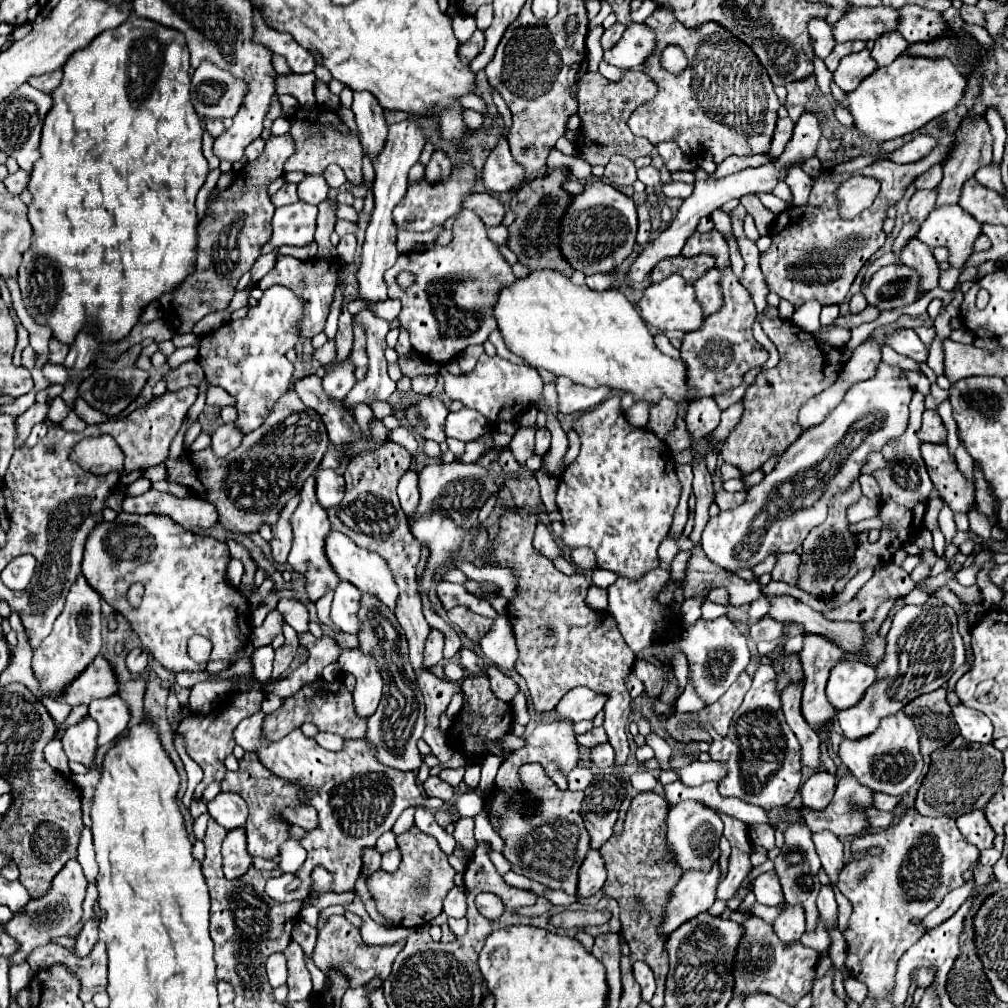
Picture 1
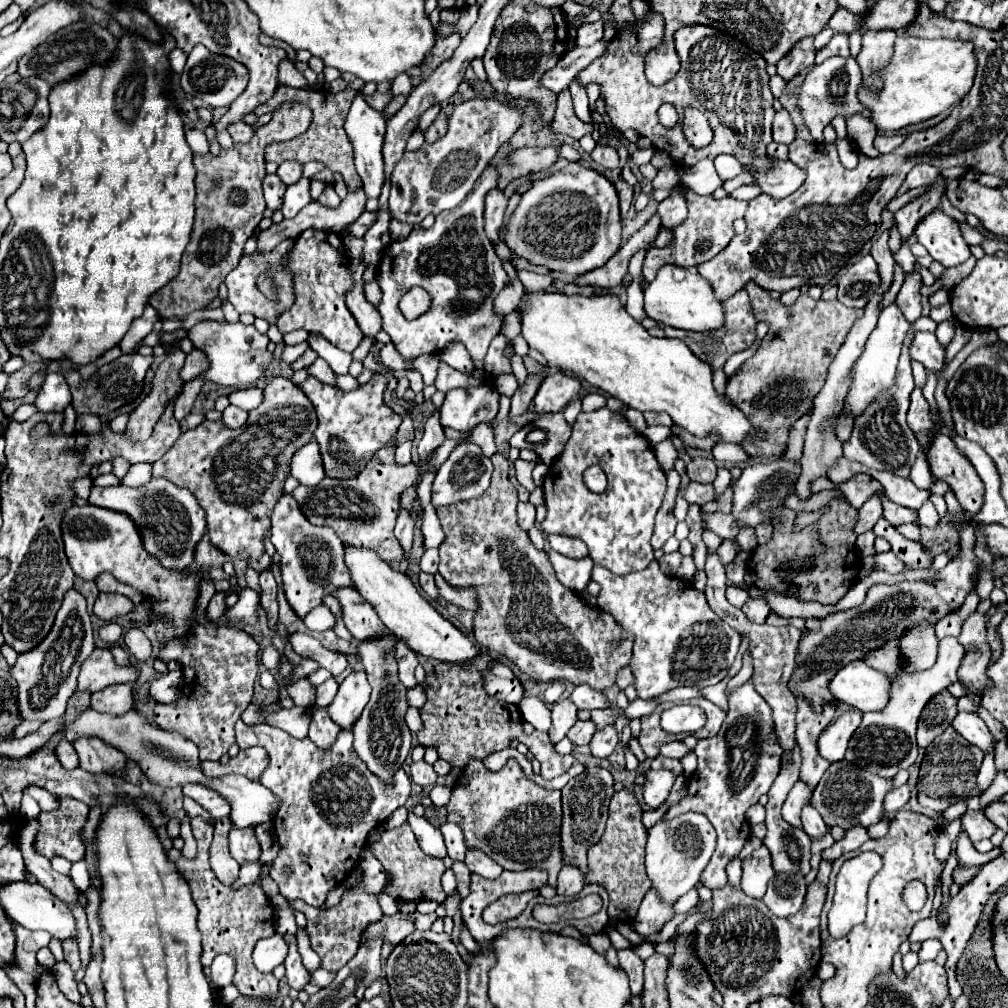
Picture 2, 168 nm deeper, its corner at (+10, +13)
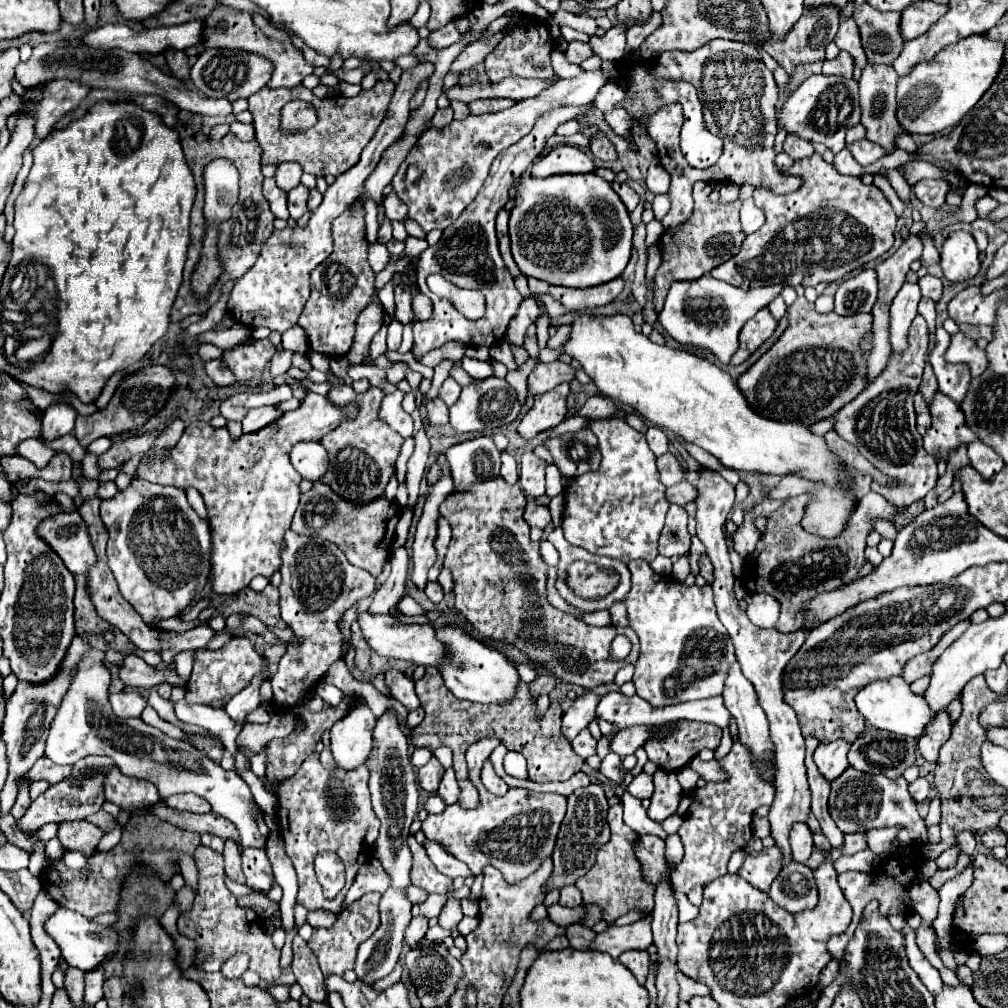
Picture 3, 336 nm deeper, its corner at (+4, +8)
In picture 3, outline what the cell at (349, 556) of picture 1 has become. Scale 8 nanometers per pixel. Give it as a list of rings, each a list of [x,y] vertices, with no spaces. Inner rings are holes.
[[[454,627],[438,629],[436,635],[448,647],[448,659],[444,661],[440,673],[444,677],[446,687],[458,699],[466,699],[466,701],[474,701],[474,703],[504,705],[516,697],[520,677],[518,677],[518,671],[514,669],[514,665],[506,659],[506,655],[502,655],[494,649],[488,649],[486,645],[478,643],[476,639],[468,637],[466,633],[462,633],[460,629],[454,629]]]

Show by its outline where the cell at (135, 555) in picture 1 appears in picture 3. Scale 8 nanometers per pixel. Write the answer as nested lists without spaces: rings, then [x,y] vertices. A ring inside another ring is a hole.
[[[60,511],[46,517],[46,521],[38,525],[38,537],[42,537],[42,541],[46,541],[50,549],[60,555],[66,569],[70,569],[74,575],[86,575],[88,569],[96,563],[96,553],[86,523],[78,511]]]

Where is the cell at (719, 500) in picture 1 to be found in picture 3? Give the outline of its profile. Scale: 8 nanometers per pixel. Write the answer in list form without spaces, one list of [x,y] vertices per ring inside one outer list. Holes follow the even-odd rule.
[[[680,481],[678,485],[672,485],[666,489],[666,499],[676,505],[684,505],[688,501],[694,501],[694,497],[696,497],[696,489],[688,481]]]

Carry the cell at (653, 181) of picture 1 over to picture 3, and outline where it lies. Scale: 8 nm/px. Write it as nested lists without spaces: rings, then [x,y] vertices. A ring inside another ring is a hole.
[[[654,161],[648,169],[648,177],[646,177],[646,185],[650,191],[654,193],[666,193],[670,189],[670,175]]]

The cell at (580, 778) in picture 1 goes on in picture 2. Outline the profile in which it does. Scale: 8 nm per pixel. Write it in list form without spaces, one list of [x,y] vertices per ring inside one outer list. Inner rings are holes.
[[[480,654],[476,660],[472,660],[472,668],[452,668],[452,664],[440,664],[440,662],[434,666],[436,678],[428,676],[424,684],[428,700],[420,710],[424,728],[416,734],[418,742],[422,746],[434,746],[440,758],[450,762],[452,766],[462,768],[464,764],[468,764],[468,760],[484,760],[496,750],[508,748],[510,742],[518,738],[538,758],[542,778],[552,780],[556,776],[562,776],[572,768],[576,758],[572,754],[570,756],[556,754],[550,738],[544,732],[534,732],[526,736],[522,732],[522,716],[518,708],[484,692],[482,672],[490,664],[490,660],[492,656]]]

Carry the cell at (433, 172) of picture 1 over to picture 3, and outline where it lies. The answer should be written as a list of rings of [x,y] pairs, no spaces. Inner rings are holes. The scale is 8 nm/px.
[[[446,107],[446,109],[438,109],[432,117],[432,125],[434,127],[446,127],[448,123],[452,121],[452,107]]]

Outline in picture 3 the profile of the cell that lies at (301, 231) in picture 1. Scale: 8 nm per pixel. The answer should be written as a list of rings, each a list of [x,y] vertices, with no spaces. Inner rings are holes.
[[[298,185],[288,191],[288,211],[290,211],[292,219],[298,219],[308,211],[306,199],[308,199],[308,187],[304,187],[304,185]]]

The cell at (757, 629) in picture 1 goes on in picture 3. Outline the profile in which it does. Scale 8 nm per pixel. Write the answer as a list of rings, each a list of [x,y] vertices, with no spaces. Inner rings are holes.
[[[748,593],[746,603],[748,603],[746,615],[754,625],[764,627],[764,629],[770,629],[776,625],[780,605],[774,597],[770,597],[766,593]]]

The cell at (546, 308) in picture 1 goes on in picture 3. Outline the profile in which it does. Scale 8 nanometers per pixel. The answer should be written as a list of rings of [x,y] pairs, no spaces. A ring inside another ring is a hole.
[[[626,315],[576,317],[576,321],[572,323],[572,337],[568,343],[564,343],[564,349],[574,361],[582,365],[582,369],[592,377],[596,387],[606,397],[632,405],[652,425],[666,427],[674,431],[678,437],[682,437],[684,441],[702,447],[704,451],[714,455],[724,467],[734,471],[756,471],[762,475],[780,475],[780,477],[798,475],[802,479],[816,483],[816,487],[810,491],[812,499],[806,505],[806,513],[802,517],[802,529],[806,529],[808,533],[818,537],[838,537],[838,533],[846,529],[850,513],[854,513],[856,509],[858,497],[854,495],[852,477],[844,473],[844,461],[838,455],[834,455],[828,449],[824,437],[814,435],[810,427],[798,425],[796,421],[790,423],[774,421],[754,413],[748,407],[748,401],[744,399],[738,385],[718,365],[682,349],[654,345],[648,337],[634,331],[634,323]]]

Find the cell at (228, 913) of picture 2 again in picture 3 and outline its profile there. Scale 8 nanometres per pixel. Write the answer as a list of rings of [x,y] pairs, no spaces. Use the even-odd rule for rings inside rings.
[[[200,845],[194,853],[194,861],[198,867],[198,895],[194,899],[192,913],[184,913],[178,919],[178,931],[198,943],[198,955],[194,965],[204,971],[220,971],[220,965],[226,963],[234,953],[244,951],[250,955],[250,969],[256,971],[264,981],[274,983],[280,977],[280,951],[274,947],[270,937],[264,933],[260,917],[242,909],[236,903],[236,897],[224,885],[224,869],[222,855]]]

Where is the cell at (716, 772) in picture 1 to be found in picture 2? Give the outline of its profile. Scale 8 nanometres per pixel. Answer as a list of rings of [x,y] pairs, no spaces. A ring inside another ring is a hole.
[[[648,770],[646,778],[648,782],[644,784],[644,790],[642,790],[644,802],[652,808],[658,808],[668,798],[670,788],[678,778],[678,774],[674,770]]]

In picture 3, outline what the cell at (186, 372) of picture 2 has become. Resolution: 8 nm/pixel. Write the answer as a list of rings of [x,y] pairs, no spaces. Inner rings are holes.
[[[220,359],[206,361],[206,373],[210,375],[210,379],[216,385],[234,385],[236,383],[236,377],[230,373],[230,369],[226,369],[226,365]]]

